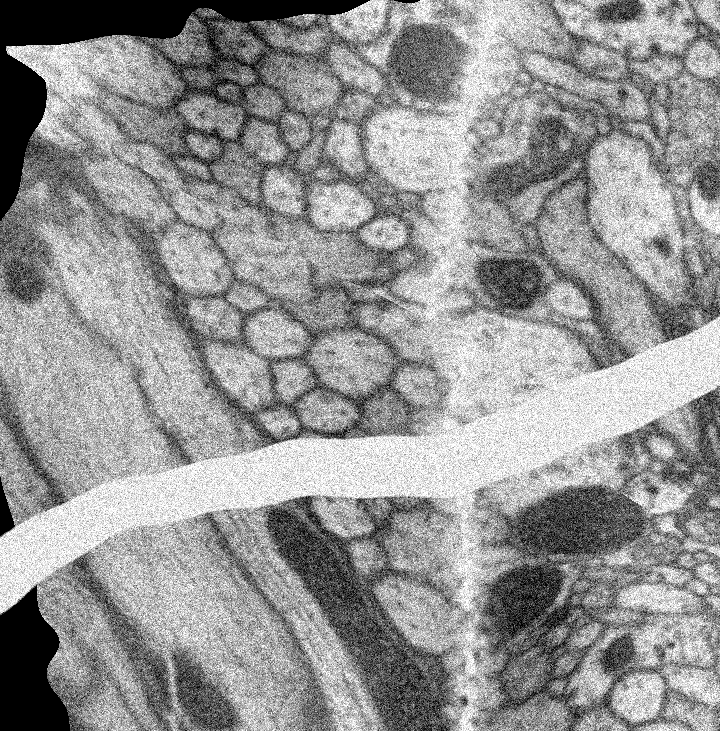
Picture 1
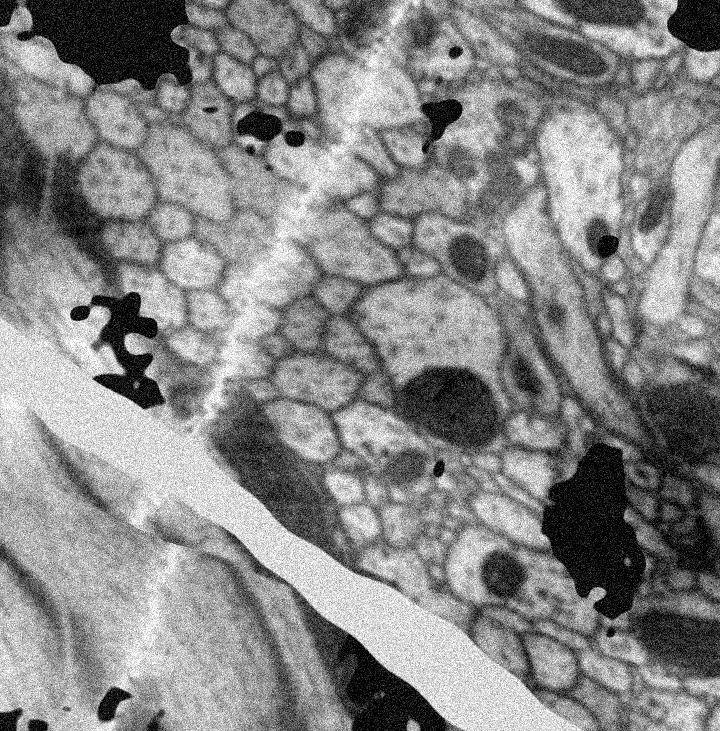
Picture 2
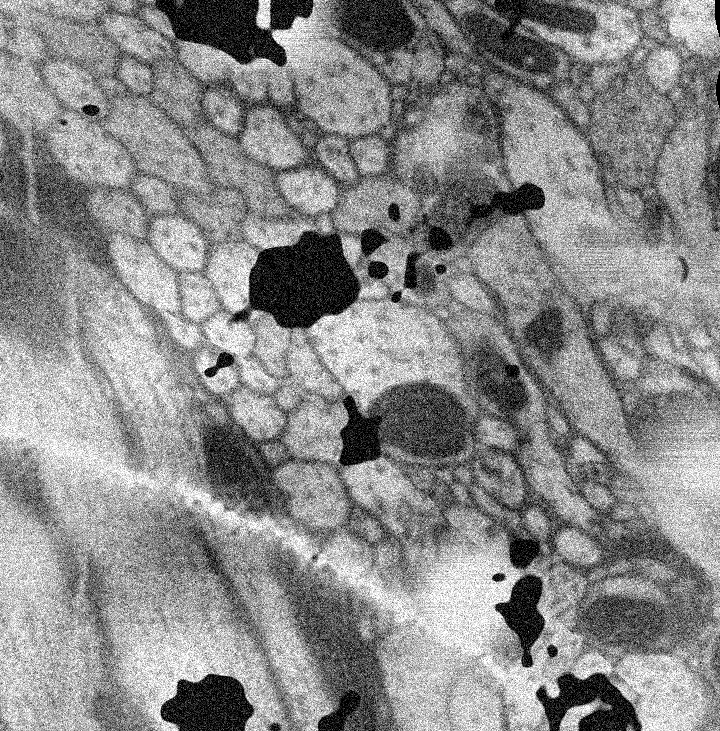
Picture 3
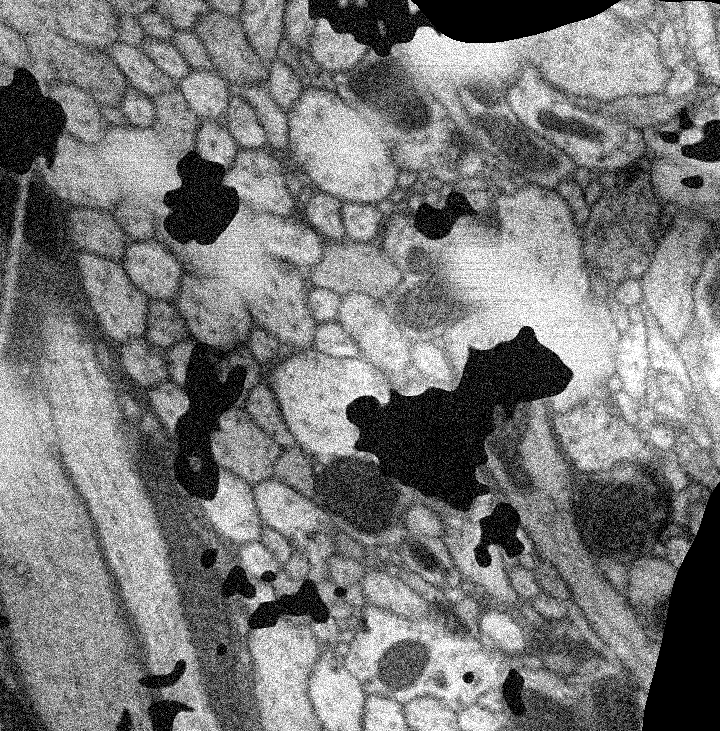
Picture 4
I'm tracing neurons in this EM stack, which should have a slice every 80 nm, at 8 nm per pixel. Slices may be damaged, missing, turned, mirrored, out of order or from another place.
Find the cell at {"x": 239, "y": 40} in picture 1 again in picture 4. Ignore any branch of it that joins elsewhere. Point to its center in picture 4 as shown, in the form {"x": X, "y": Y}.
{"x": 175, "y": 0}

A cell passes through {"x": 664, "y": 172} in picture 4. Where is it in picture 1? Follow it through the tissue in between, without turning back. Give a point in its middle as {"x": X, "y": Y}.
{"x": 703, "y": 60}

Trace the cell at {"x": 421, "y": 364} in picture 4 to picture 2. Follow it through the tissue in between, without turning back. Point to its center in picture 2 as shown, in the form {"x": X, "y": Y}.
{"x": 508, "y": 276}

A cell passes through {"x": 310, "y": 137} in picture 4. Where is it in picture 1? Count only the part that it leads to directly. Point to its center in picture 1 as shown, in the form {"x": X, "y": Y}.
{"x": 423, "y": 153}

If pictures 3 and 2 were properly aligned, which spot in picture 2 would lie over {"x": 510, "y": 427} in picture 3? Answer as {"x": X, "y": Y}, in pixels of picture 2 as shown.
{"x": 531, "y": 422}

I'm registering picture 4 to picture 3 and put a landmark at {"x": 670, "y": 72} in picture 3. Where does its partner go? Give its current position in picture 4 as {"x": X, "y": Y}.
{"x": 671, "y": 189}

